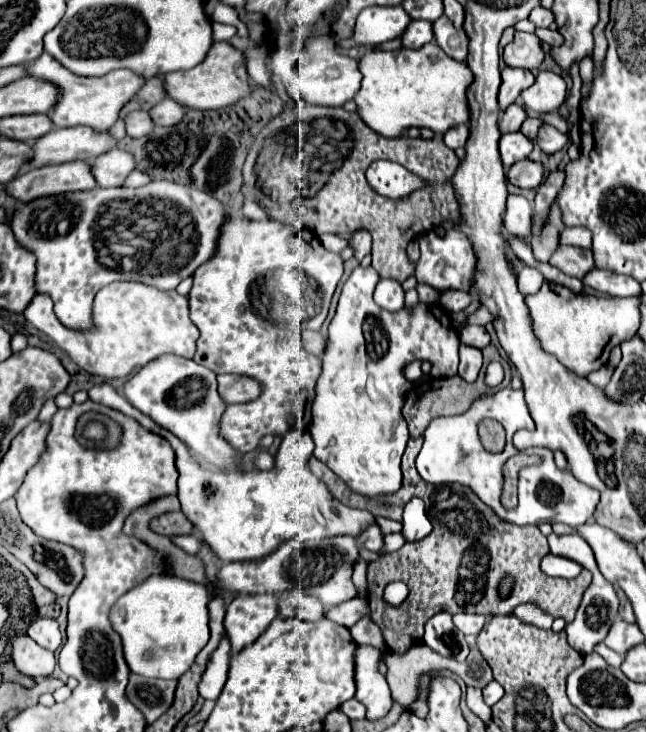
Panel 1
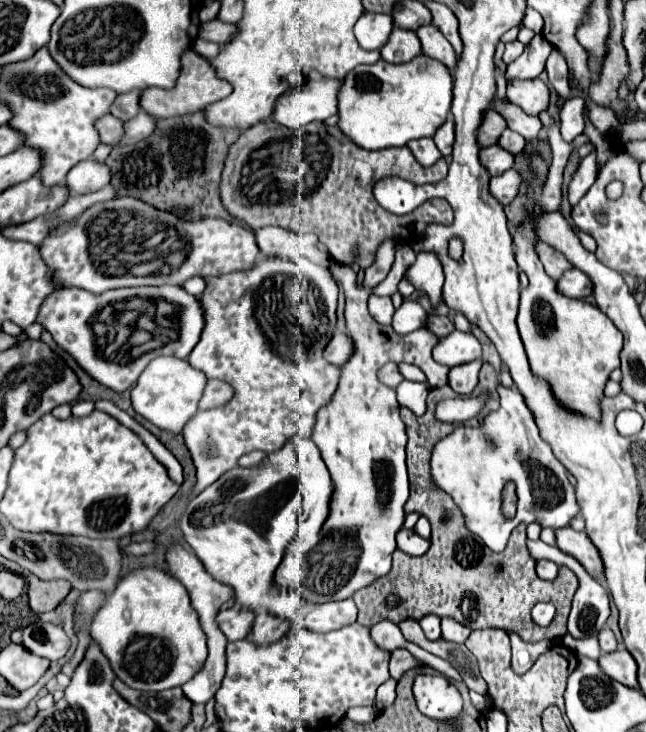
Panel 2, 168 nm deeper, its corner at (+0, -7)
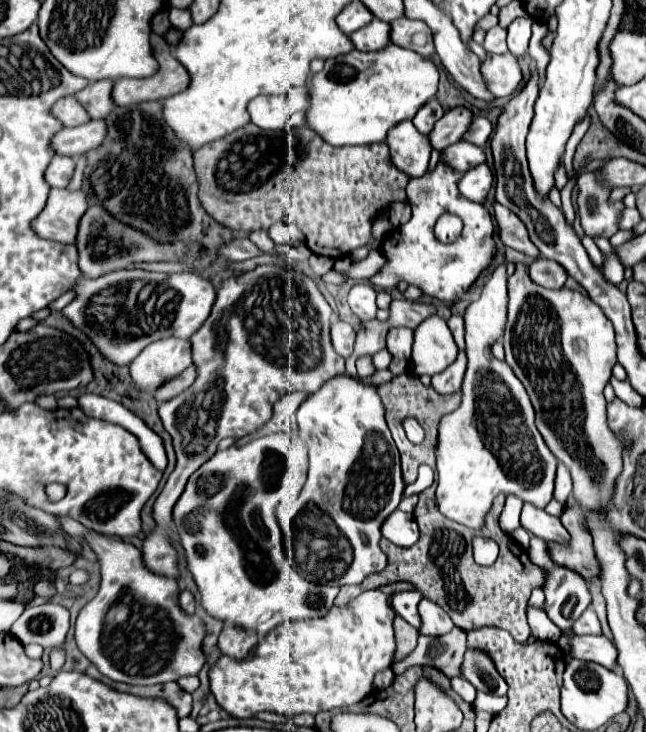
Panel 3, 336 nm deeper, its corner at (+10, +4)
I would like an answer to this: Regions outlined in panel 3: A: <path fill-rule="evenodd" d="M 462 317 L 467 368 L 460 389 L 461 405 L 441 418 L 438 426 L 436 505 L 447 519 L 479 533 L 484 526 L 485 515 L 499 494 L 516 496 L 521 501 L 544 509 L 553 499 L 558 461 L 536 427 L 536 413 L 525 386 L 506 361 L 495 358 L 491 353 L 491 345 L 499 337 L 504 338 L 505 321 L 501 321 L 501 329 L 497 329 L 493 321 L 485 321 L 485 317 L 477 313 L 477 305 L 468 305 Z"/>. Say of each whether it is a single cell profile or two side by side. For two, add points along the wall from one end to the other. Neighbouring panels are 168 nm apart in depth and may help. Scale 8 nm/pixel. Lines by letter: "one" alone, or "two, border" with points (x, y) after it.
A: one

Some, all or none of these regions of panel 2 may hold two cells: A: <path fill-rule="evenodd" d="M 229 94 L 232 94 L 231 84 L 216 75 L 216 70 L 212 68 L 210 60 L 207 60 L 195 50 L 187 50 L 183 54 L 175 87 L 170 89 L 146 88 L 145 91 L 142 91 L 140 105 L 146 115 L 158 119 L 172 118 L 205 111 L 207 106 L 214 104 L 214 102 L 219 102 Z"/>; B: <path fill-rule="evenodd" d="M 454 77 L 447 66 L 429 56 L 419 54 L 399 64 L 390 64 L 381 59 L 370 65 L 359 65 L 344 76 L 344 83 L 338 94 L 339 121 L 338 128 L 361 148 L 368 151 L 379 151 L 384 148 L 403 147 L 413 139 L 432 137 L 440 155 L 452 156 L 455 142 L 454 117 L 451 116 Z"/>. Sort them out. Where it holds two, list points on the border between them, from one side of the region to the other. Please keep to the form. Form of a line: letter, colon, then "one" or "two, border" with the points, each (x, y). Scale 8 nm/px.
A: one
B: two, border (450, 115), (439, 126), (432, 137)

